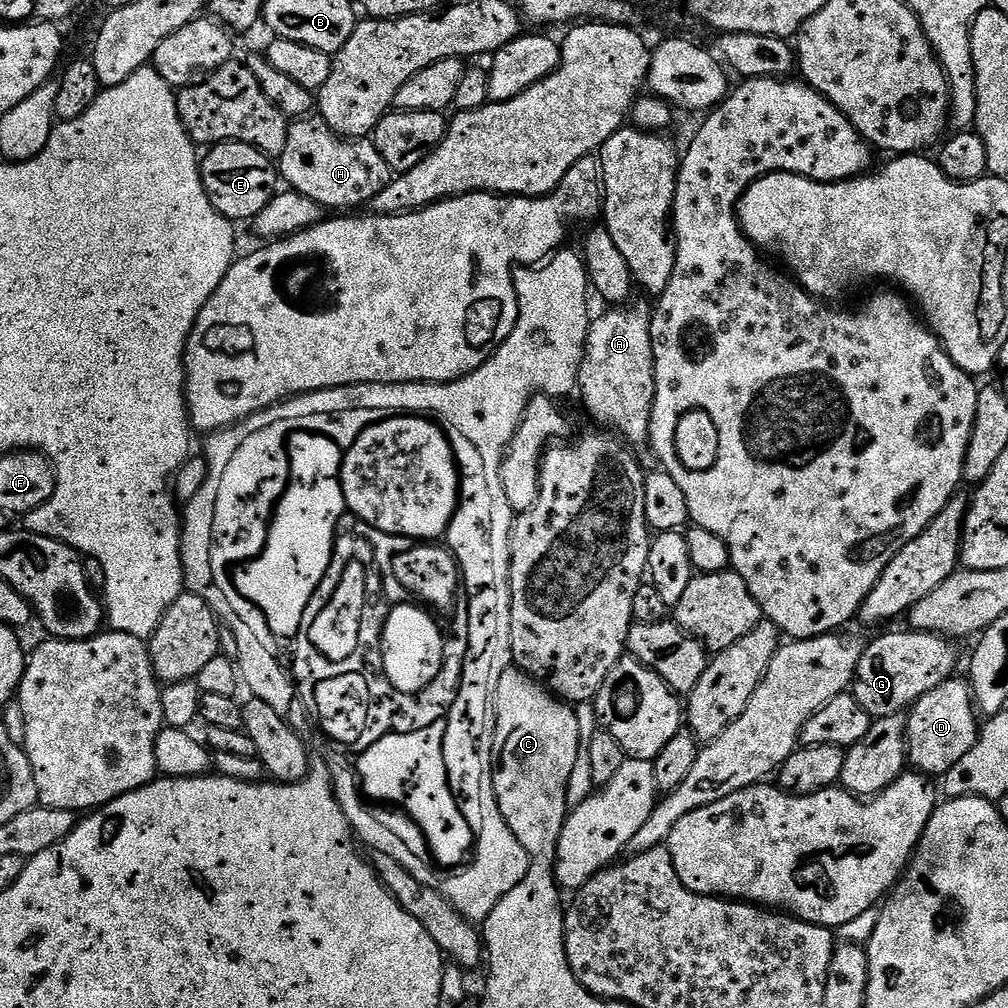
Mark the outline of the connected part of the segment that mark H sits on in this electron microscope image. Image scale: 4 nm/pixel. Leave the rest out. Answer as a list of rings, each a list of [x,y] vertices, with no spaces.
[[[309,114],[307,116],[295,117],[288,125],[286,134],[286,150],[278,157],[278,176],[284,180],[291,191],[302,194],[314,202],[318,202],[325,210],[340,208],[336,210],[356,210],[359,204],[371,205],[372,199],[386,186],[392,183],[394,173],[391,166],[378,154],[375,143],[368,138],[345,138],[340,136],[319,114]]]

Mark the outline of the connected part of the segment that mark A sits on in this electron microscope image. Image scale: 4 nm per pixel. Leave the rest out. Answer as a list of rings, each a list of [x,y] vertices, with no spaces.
[[[633,306],[609,307],[607,310],[604,310],[608,312],[602,313],[597,320],[595,317],[595,319],[589,323],[588,345],[584,347],[584,361],[580,367],[578,392],[579,395],[584,395],[584,404],[588,407],[589,414],[600,423],[597,425],[619,434],[625,441],[631,442],[633,445],[642,444],[642,446],[644,446],[648,444],[648,427],[650,426],[650,418],[652,417],[652,403],[656,397],[656,367],[654,366],[654,350],[652,349],[652,312],[649,311],[649,309],[632,307]]]

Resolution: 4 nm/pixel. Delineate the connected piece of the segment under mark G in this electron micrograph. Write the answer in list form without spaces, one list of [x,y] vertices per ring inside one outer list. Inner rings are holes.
[[[907,630],[908,632],[888,632],[885,636],[880,636],[877,638],[873,644],[869,643],[867,647],[864,649],[864,653],[862,654],[862,658],[858,662],[858,666],[856,667],[856,678],[852,681],[850,685],[850,691],[853,696],[858,698],[858,702],[869,712],[871,716],[874,718],[879,718],[882,716],[899,716],[905,710],[911,709],[912,705],[916,703],[916,701],[922,699],[927,692],[930,690],[934,690],[934,686],[938,686],[944,680],[953,679],[954,673],[952,672],[956,668],[956,648],[951,639],[947,636],[942,636],[938,632],[917,632],[915,630]]]

